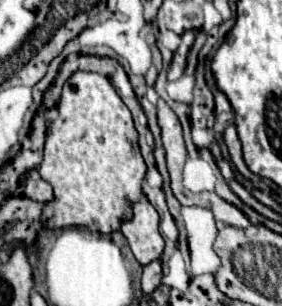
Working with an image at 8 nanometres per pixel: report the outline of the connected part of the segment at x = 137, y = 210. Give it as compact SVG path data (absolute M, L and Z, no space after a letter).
M146 197L134 203L134 217L124 221L120 231L140 265L148 265L154 259L160 259L164 251L164 239L158 231L158 213Z

